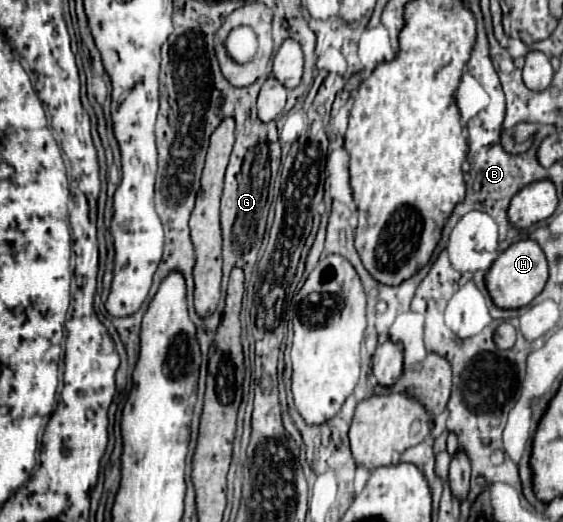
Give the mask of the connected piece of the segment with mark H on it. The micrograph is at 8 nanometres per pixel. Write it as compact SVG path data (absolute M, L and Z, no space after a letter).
M519 240L511 244L485 274L485 286L493 304L505 310L527 306L537 294L541 294L545 282L547 282L547 260L539 244L533 240Z

